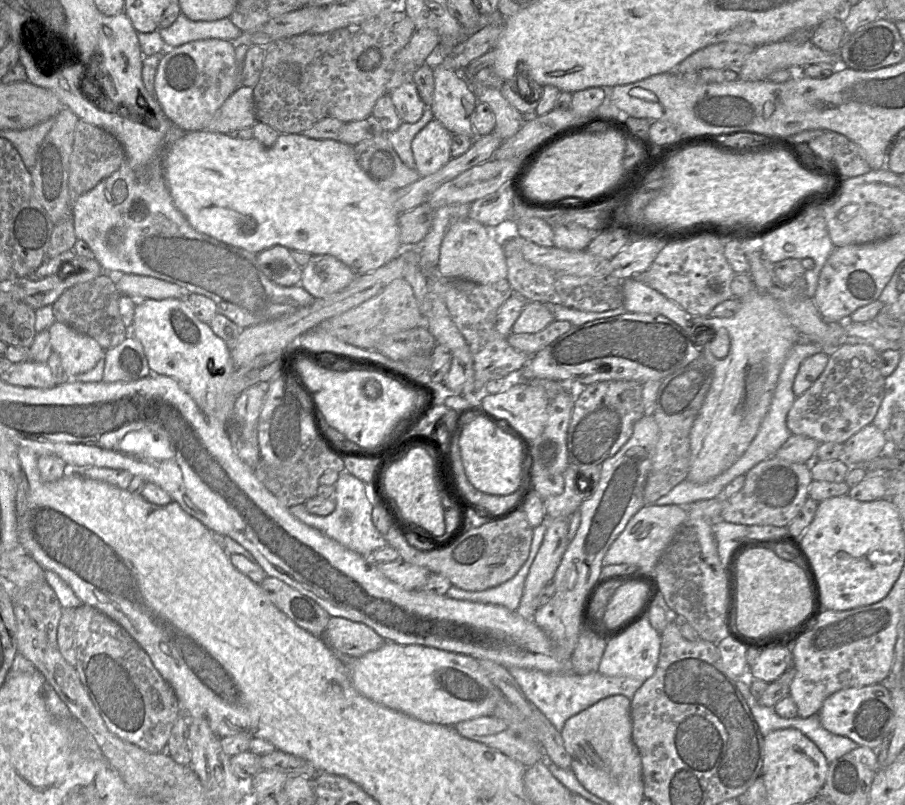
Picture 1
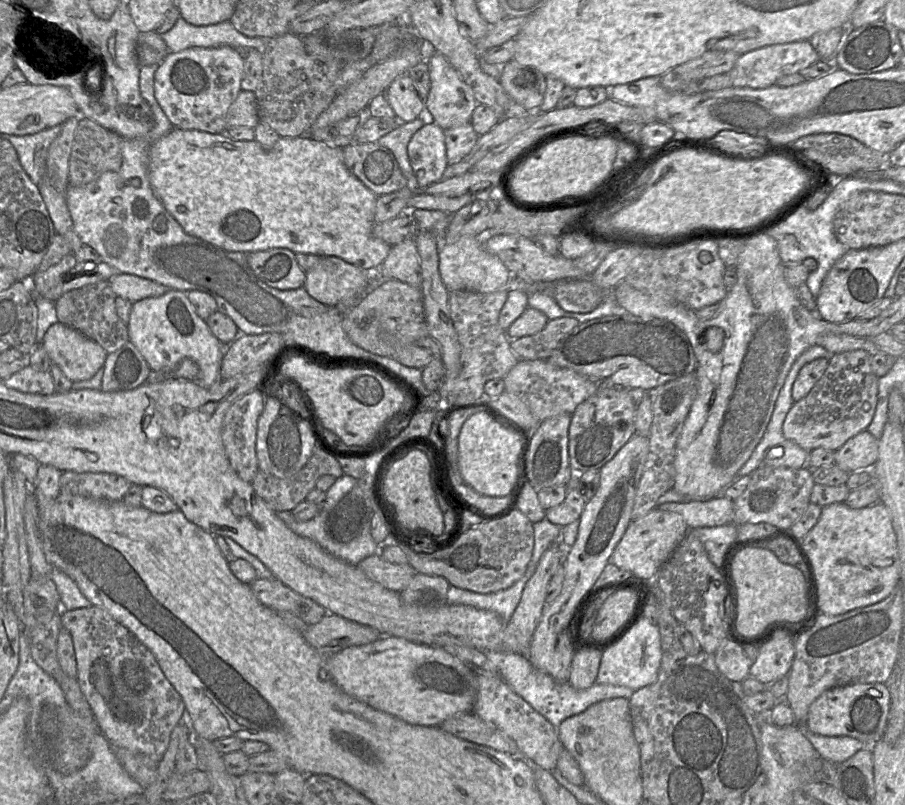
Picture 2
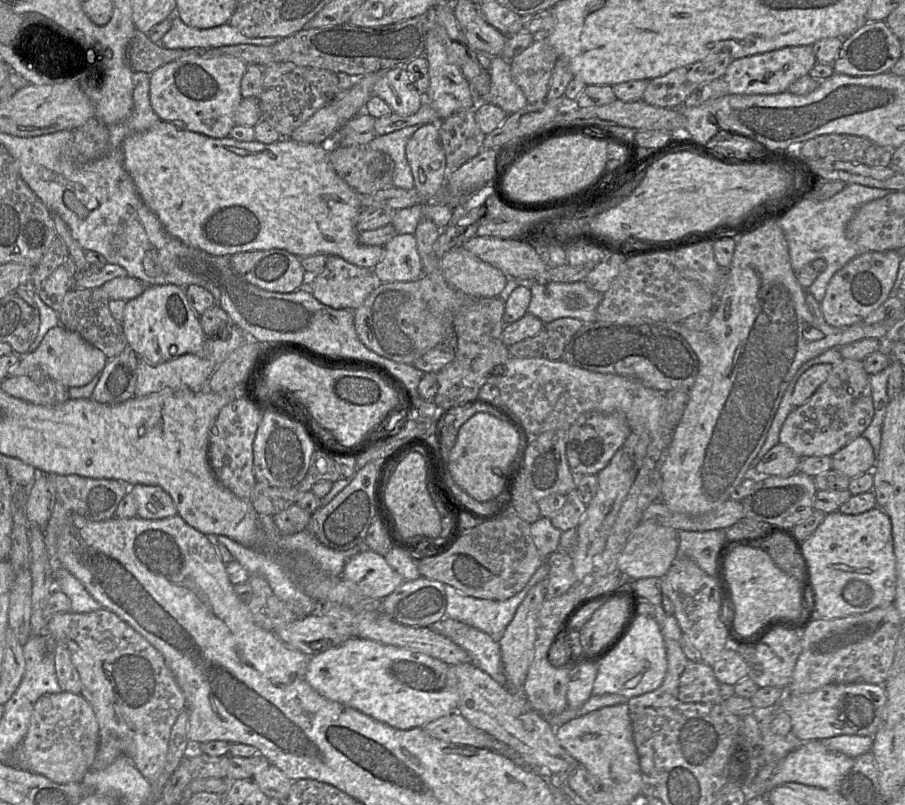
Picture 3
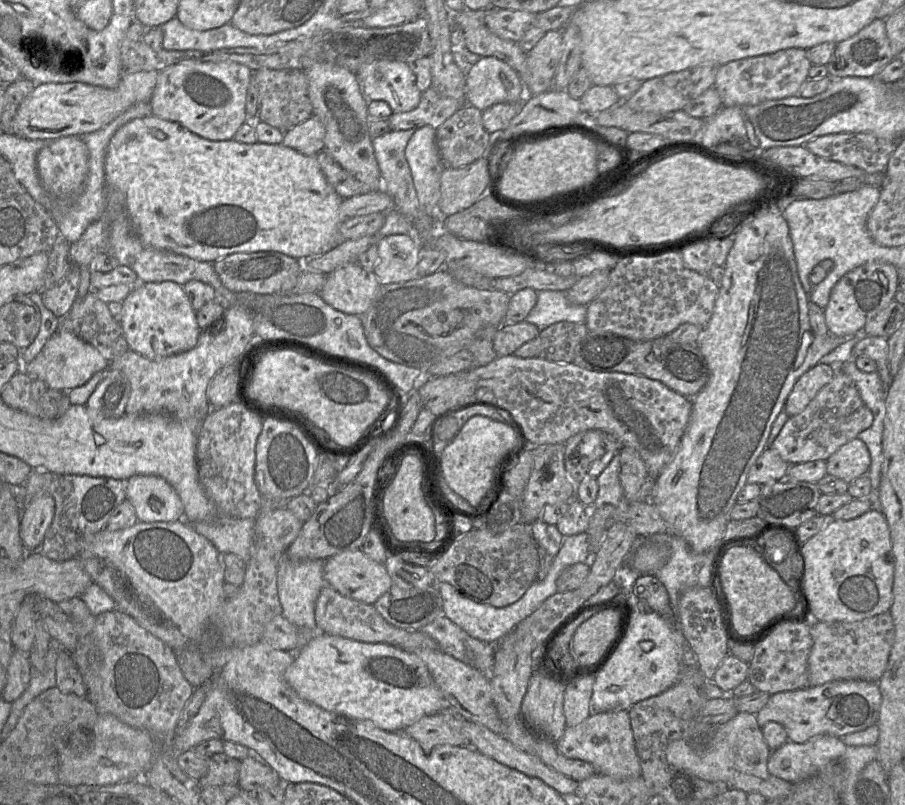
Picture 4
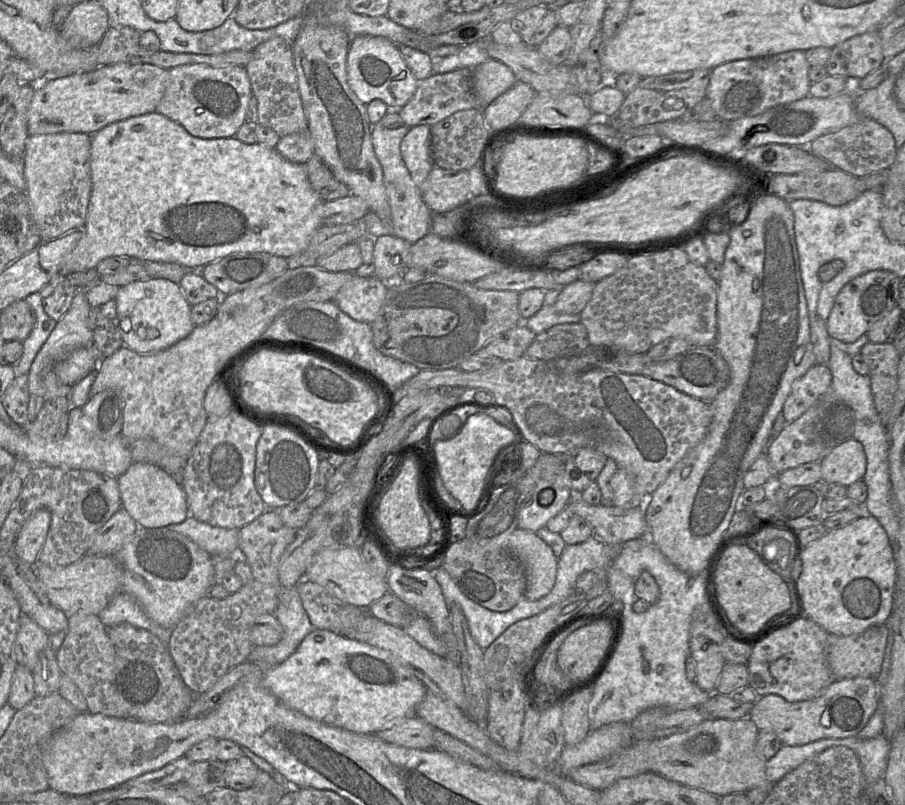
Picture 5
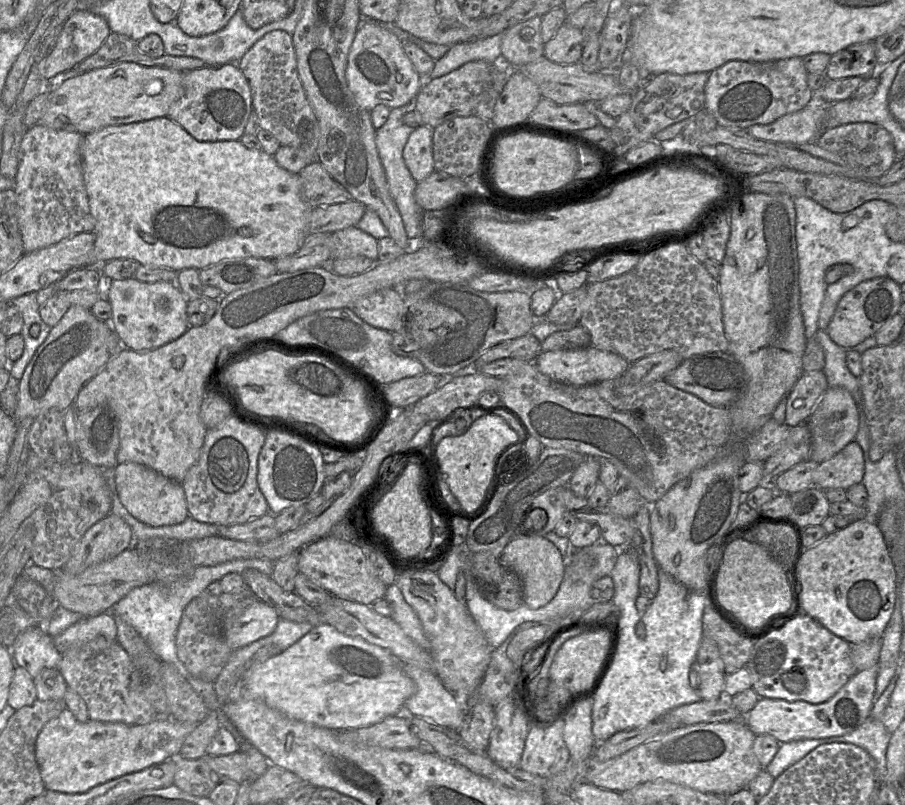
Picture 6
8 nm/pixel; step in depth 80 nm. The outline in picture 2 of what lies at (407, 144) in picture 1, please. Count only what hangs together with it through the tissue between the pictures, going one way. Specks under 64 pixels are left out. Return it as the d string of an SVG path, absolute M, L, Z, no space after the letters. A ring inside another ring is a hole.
M426 107L419 117L412 122L403 122L396 129L381 137L377 143L388 148L395 156L402 174L408 181L406 187L409 190L418 188L417 180L408 158L407 147L412 136L426 124L434 122L433 115Z

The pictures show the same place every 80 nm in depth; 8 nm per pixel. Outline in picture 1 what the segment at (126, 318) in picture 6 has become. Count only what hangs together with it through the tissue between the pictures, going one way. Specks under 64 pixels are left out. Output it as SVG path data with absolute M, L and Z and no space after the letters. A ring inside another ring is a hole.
M186 299L138 300L130 335L142 344L151 373L175 379L202 411L215 416L227 426L237 398L225 393L225 383L236 368L225 342L193 314Z

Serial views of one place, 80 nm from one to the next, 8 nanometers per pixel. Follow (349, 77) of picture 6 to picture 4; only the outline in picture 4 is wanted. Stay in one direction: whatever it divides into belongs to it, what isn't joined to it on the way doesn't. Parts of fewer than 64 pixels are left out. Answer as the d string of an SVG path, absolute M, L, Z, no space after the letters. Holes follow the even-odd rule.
M375 60L363 65L356 77L368 101L385 101L393 113L411 111L420 102L422 92L406 62Z

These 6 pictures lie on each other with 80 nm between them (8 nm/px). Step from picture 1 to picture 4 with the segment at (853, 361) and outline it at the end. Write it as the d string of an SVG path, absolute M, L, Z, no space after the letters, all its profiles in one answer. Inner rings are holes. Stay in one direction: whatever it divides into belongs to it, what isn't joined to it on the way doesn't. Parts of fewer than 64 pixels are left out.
M834 370L833 379L819 390L802 412L787 419L768 448L774 449L790 465L827 460L842 445L868 429L873 420L873 413L861 399L853 380Z

